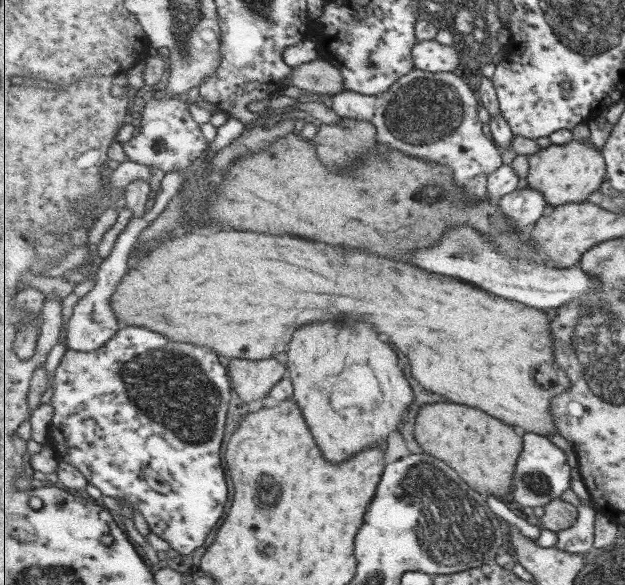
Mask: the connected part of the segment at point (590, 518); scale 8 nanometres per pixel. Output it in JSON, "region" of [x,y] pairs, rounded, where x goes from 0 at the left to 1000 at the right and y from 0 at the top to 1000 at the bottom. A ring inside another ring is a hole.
{"region":[[[914,786],[917,795],[917,827],[914,836],[928,850],[931,856],[926,870],[923,892],[912,904],[894,909],[893,930],[886,933],[890,940],[909,942],[918,947],[934,947],[950,937],[950,908],[954,908],[954,870],[944,870],[942,841],[933,815],[926,809],[922,790]]]}

